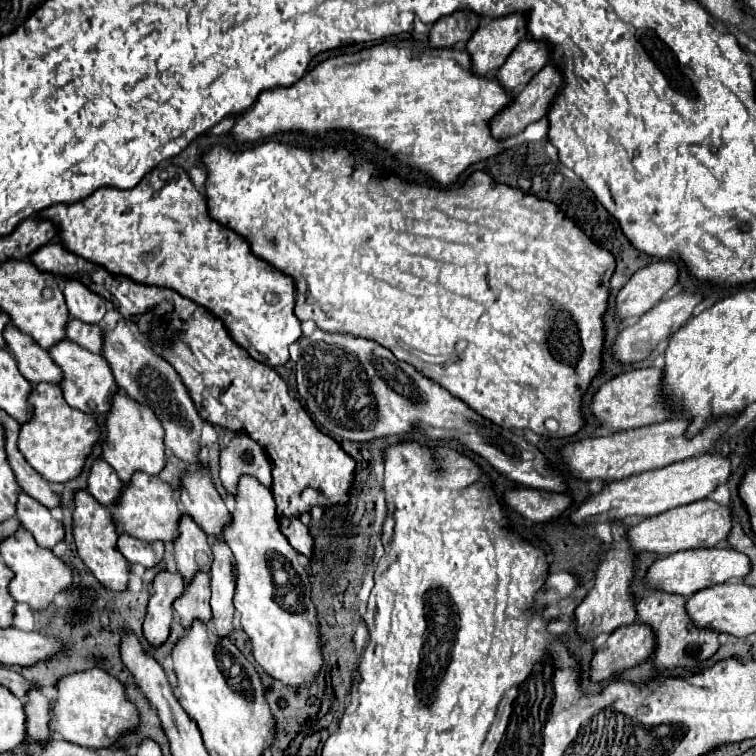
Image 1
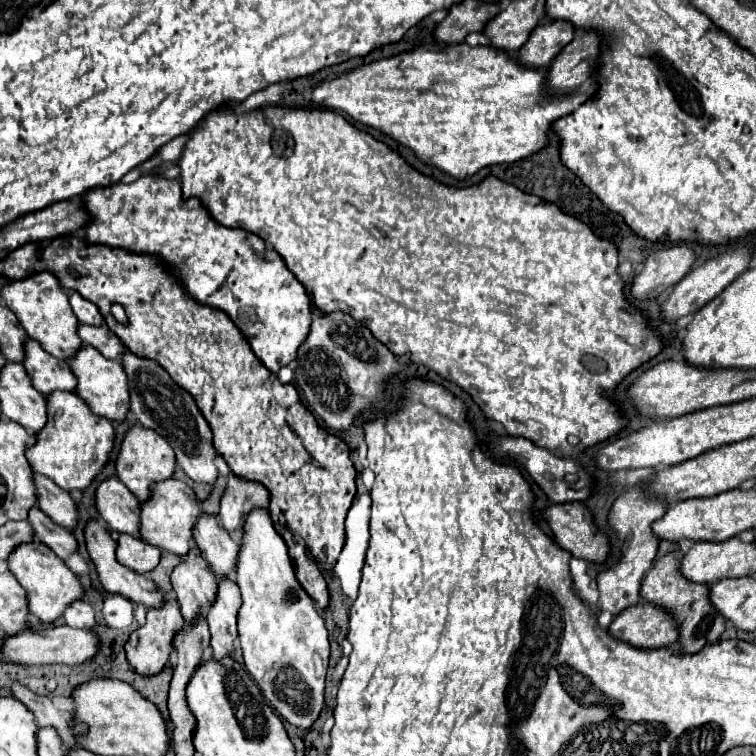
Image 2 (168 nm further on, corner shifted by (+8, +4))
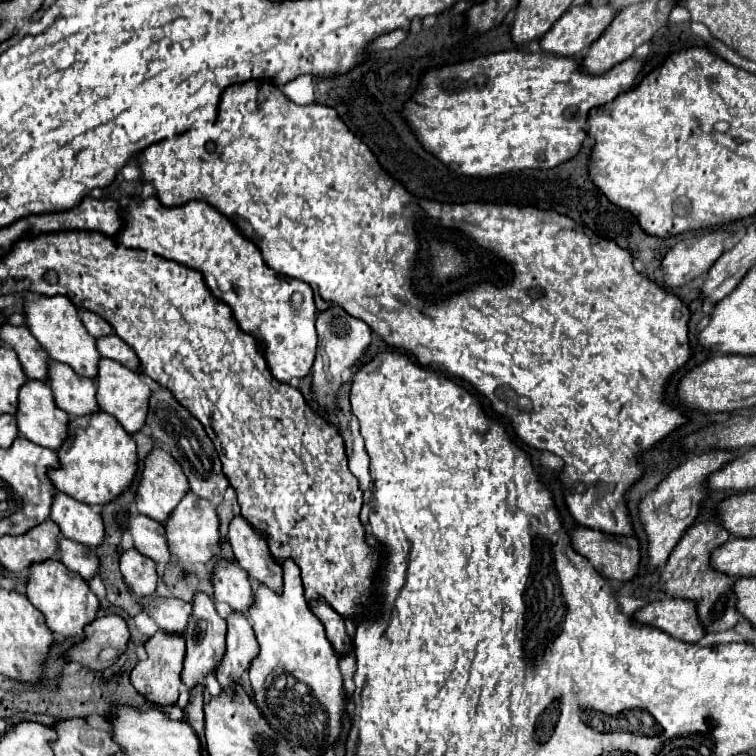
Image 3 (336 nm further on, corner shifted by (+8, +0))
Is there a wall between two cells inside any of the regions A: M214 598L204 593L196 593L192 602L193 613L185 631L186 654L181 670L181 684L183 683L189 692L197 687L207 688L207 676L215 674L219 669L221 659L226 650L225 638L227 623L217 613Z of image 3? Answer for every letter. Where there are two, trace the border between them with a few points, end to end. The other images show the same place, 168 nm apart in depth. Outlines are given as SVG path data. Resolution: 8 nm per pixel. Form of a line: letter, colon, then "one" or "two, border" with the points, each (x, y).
A: one

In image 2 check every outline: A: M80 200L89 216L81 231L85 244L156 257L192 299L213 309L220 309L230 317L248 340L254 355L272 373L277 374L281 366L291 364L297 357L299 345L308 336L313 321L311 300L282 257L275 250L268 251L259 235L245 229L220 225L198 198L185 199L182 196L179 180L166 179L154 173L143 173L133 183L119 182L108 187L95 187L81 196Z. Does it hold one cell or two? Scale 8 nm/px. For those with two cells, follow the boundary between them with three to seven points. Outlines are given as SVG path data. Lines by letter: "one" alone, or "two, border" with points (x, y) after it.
A: one

